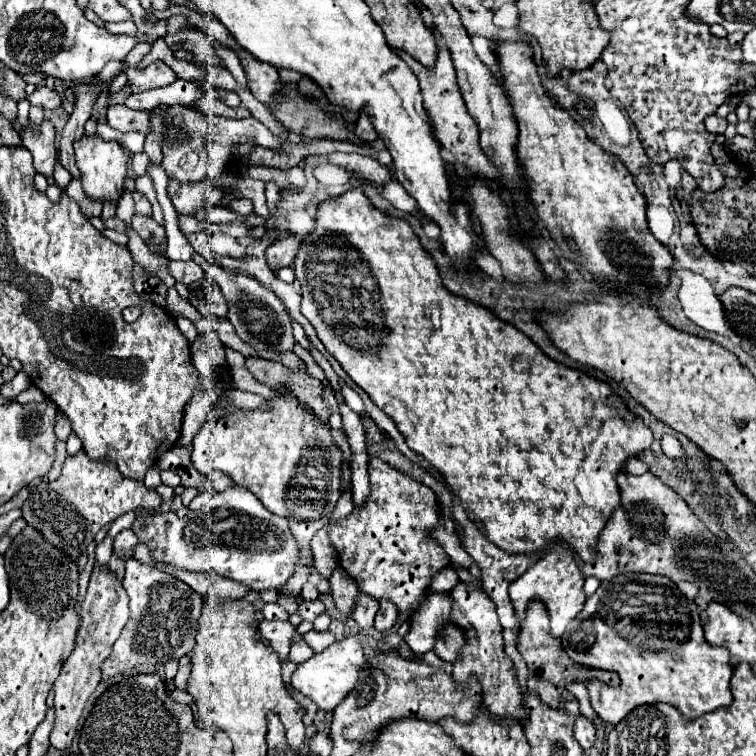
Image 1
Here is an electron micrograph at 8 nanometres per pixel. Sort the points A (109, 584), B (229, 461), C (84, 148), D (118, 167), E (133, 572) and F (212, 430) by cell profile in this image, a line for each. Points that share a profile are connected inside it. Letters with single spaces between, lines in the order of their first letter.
A
B F
C D
E

